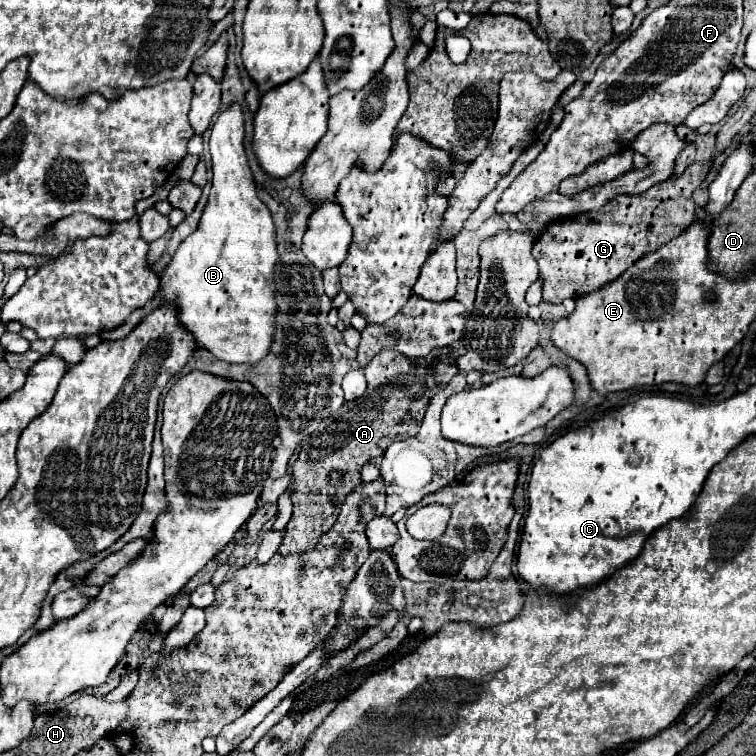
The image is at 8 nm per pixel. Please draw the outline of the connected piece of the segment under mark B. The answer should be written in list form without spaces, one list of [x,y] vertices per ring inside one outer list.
[[[235,102],[235,106],[227,106],[227,110],[219,114],[211,130],[209,148],[213,160],[213,186],[201,222],[197,230],[181,242],[171,264],[161,272],[161,290],[157,294],[161,302],[177,302],[181,324],[191,330],[199,346],[207,348],[211,354],[231,364],[255,364],[269,354],[275,336],[275,314],[279,312],[275,306],[275,266],[279,262],[275,224],[271,212],[257,196],[249,158],[243,150],[243,134],[243,108],[239,106],[239,102]]]

